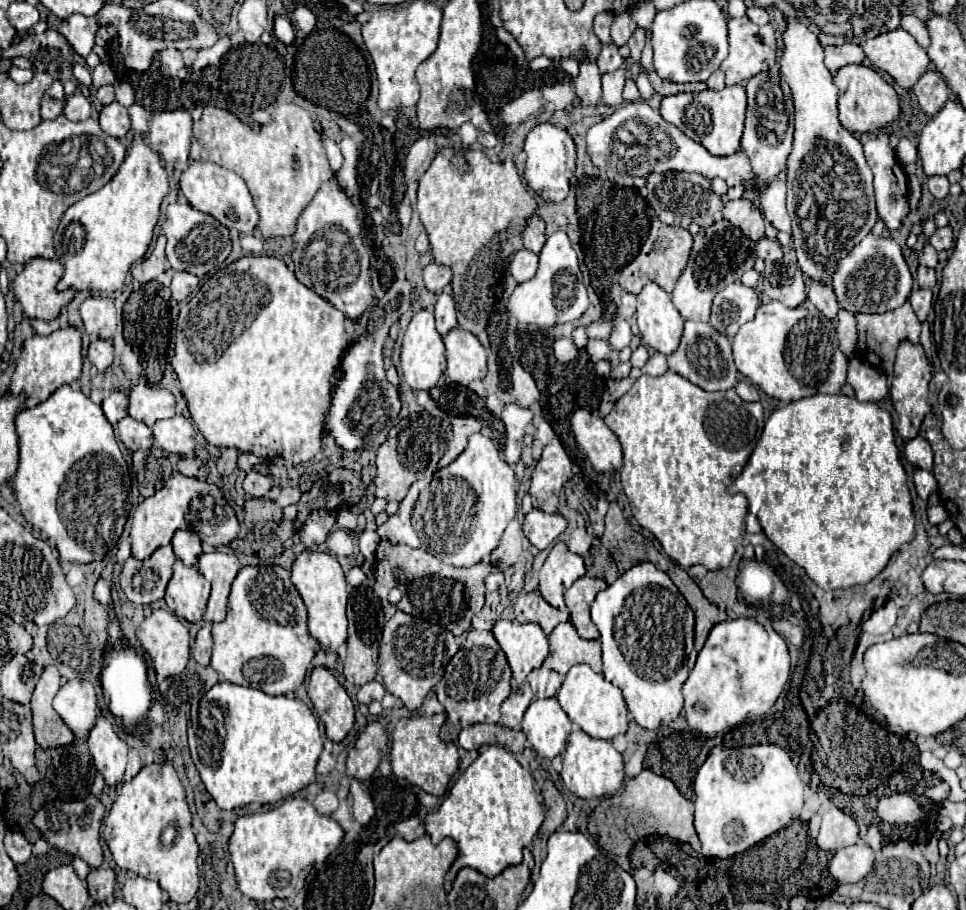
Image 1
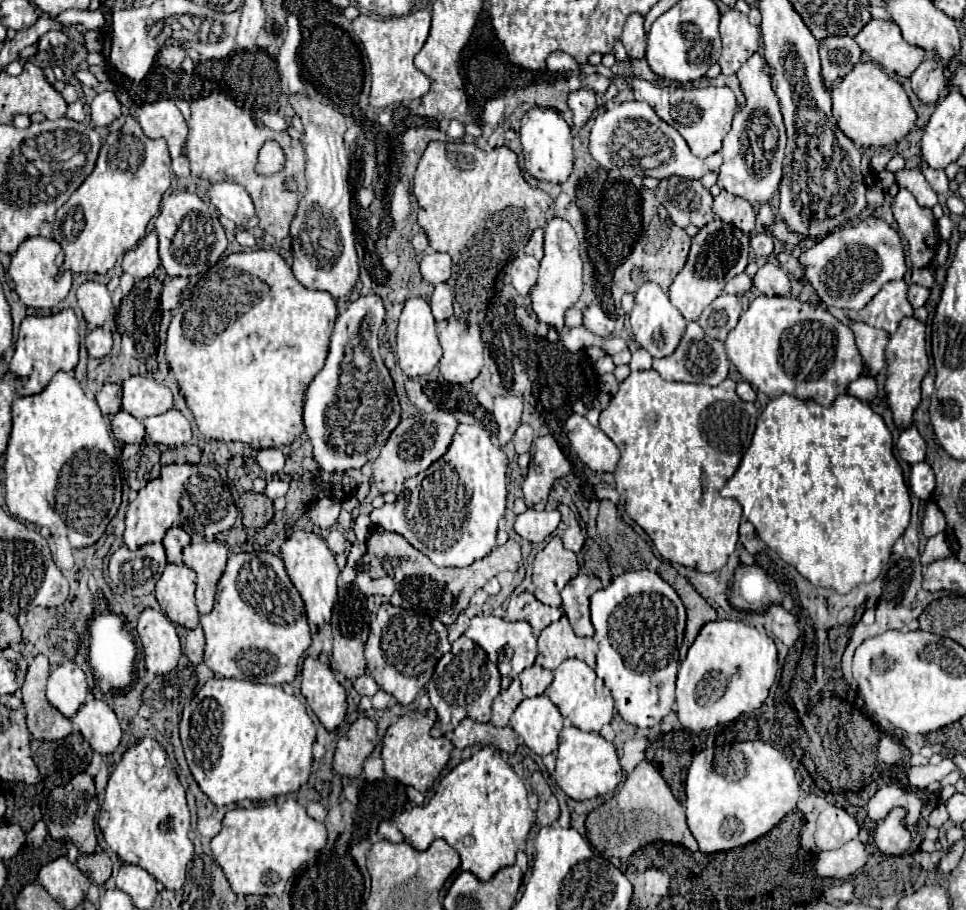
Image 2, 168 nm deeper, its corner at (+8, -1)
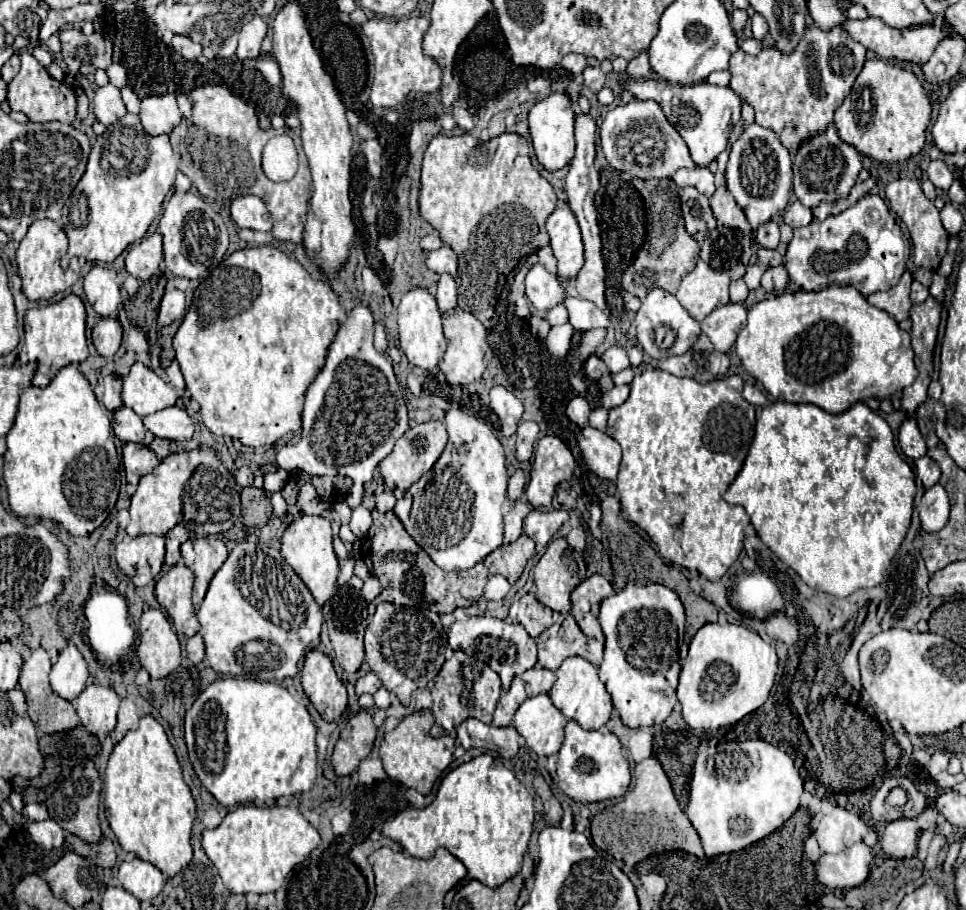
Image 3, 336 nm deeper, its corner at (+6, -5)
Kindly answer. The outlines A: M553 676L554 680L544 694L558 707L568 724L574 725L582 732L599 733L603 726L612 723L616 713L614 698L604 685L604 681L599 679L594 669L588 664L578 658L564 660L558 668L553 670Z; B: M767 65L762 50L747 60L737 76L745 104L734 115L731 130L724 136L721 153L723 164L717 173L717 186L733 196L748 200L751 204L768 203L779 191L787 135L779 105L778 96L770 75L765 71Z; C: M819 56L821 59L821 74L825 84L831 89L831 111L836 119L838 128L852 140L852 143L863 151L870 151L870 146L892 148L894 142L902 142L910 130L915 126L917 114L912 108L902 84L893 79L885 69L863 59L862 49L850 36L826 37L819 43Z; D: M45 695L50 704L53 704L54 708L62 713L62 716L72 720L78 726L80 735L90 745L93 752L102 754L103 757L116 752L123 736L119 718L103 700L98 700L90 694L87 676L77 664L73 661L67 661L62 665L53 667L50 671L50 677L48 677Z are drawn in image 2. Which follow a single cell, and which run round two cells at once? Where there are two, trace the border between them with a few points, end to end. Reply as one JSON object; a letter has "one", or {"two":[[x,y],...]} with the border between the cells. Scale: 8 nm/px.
{"A":"one","B":"one","C":{"two":[[862,58],[847,71],[830,86]]},"D":{"two":[[90,694],[81,706],[70,718]]}}

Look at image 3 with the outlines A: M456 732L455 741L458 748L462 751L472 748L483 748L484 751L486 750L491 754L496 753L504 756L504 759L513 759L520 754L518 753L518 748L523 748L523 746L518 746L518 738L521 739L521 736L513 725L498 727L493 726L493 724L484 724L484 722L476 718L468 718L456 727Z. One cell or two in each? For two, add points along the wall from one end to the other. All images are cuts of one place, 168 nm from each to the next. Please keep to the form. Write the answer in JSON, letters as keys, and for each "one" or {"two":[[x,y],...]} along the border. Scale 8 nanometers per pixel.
{"A":"one"}

